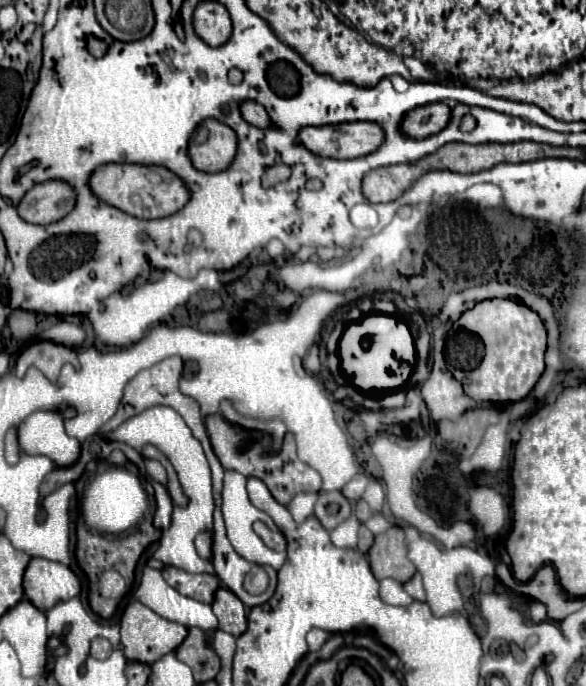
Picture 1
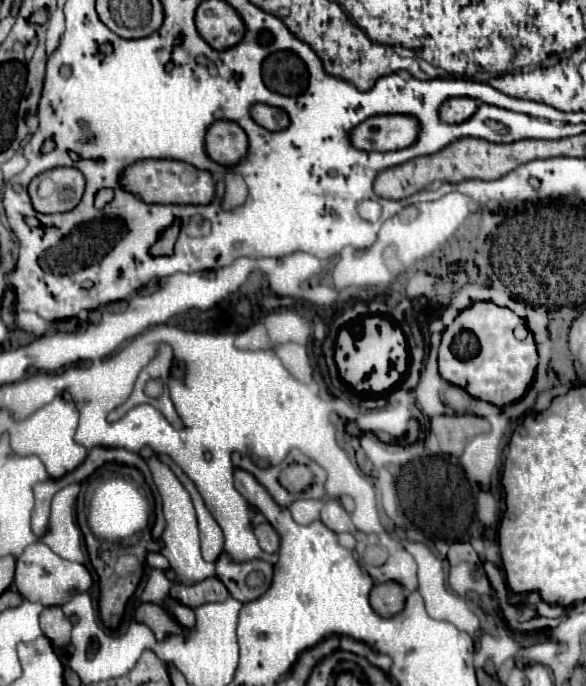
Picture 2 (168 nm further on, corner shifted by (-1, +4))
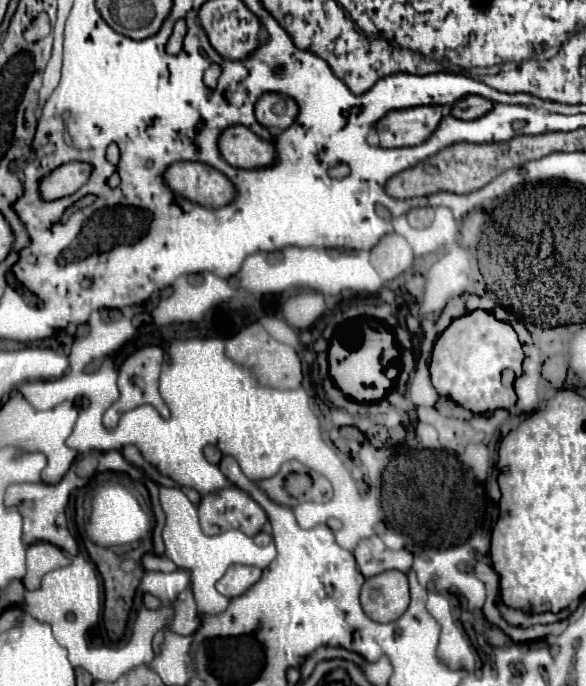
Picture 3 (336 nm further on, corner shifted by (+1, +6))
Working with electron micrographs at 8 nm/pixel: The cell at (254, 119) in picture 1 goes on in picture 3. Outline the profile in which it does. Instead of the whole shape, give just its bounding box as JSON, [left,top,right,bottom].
[254,94,298,128]

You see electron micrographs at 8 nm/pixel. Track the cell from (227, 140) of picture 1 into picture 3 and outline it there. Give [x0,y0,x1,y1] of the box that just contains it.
[218,126,274,168]

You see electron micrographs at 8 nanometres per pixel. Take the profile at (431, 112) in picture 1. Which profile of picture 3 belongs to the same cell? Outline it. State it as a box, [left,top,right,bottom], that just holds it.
[452,96,492,120]

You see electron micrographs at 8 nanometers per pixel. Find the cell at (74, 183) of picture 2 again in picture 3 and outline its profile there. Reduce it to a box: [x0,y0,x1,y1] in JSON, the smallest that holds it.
[40,162,92,202]

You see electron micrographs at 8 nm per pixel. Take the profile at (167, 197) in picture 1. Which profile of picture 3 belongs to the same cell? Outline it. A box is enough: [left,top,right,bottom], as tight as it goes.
[164,162,232,208]

